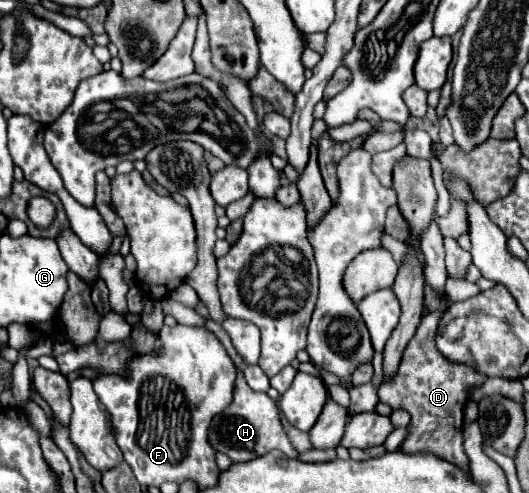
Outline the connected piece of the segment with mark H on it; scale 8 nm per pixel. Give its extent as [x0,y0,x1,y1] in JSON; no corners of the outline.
[208,370,298,462]

